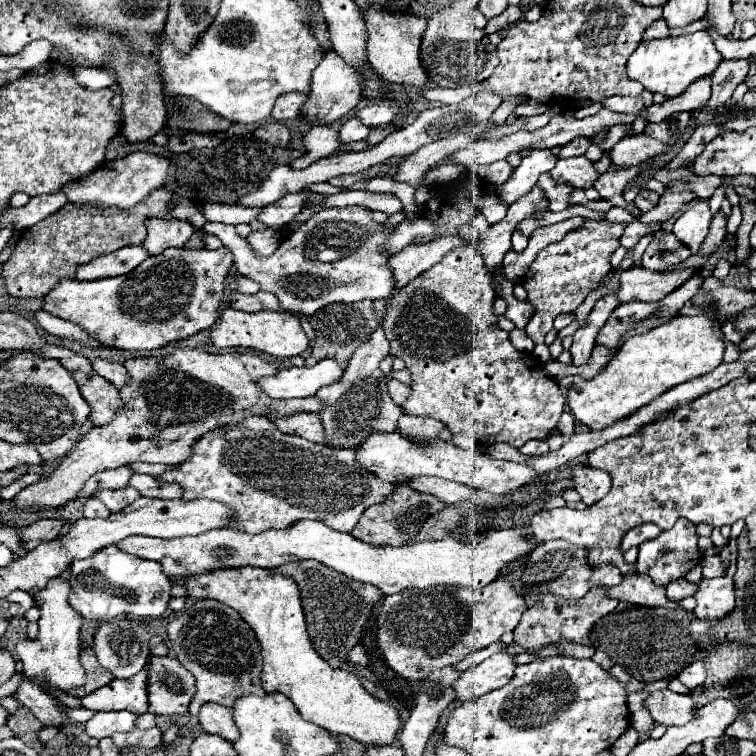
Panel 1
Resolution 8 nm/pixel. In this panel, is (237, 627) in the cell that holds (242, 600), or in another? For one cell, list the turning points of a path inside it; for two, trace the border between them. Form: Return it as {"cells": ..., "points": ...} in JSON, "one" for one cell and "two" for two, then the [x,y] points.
{"cells":"two","points":[[188,599],[213,599],[214,601],[225,603],[240,614],[240,617],[248,623],[260,642],[263,657],[261,677]]}

